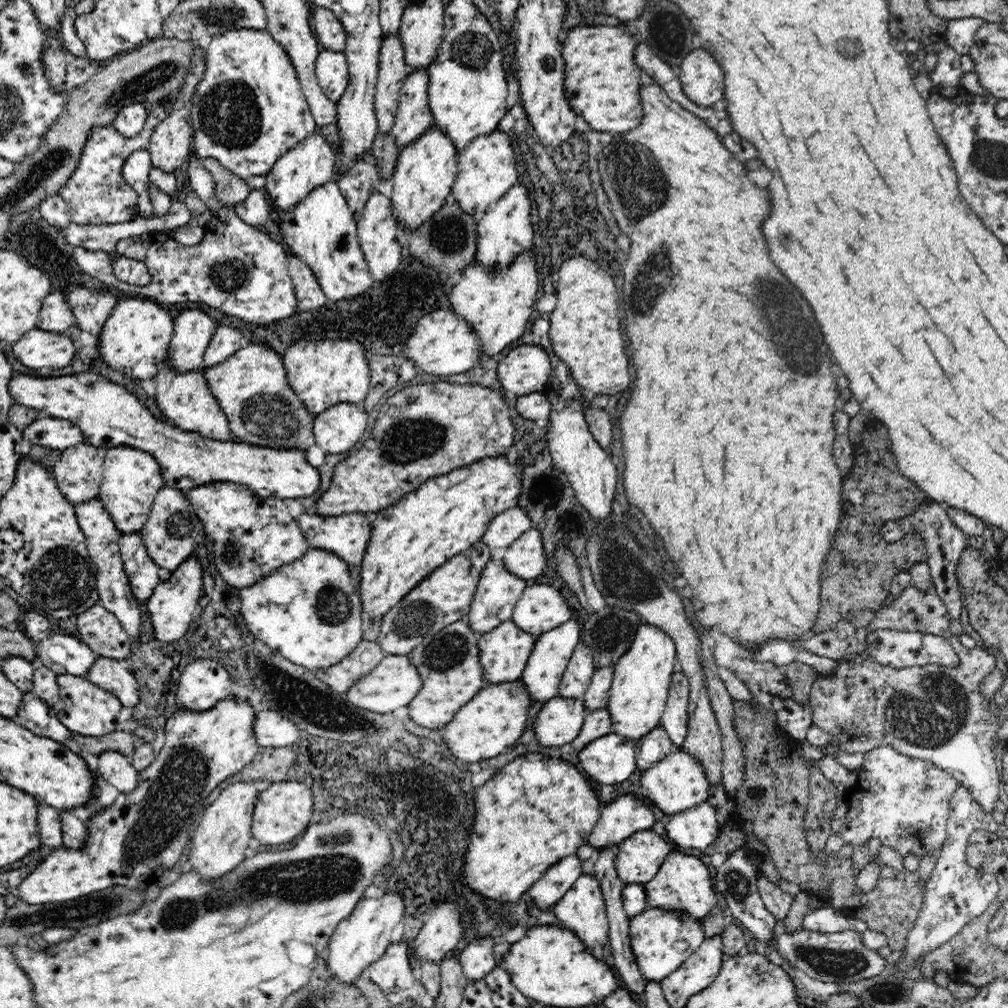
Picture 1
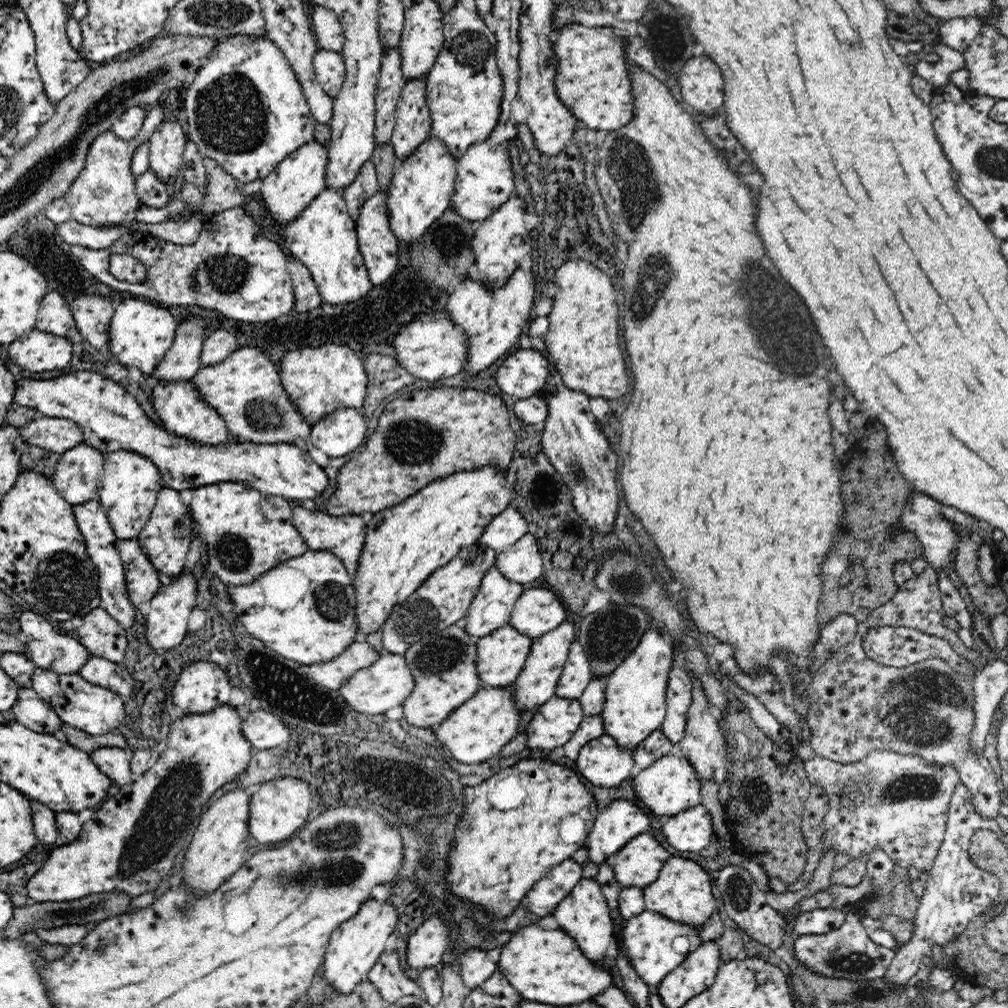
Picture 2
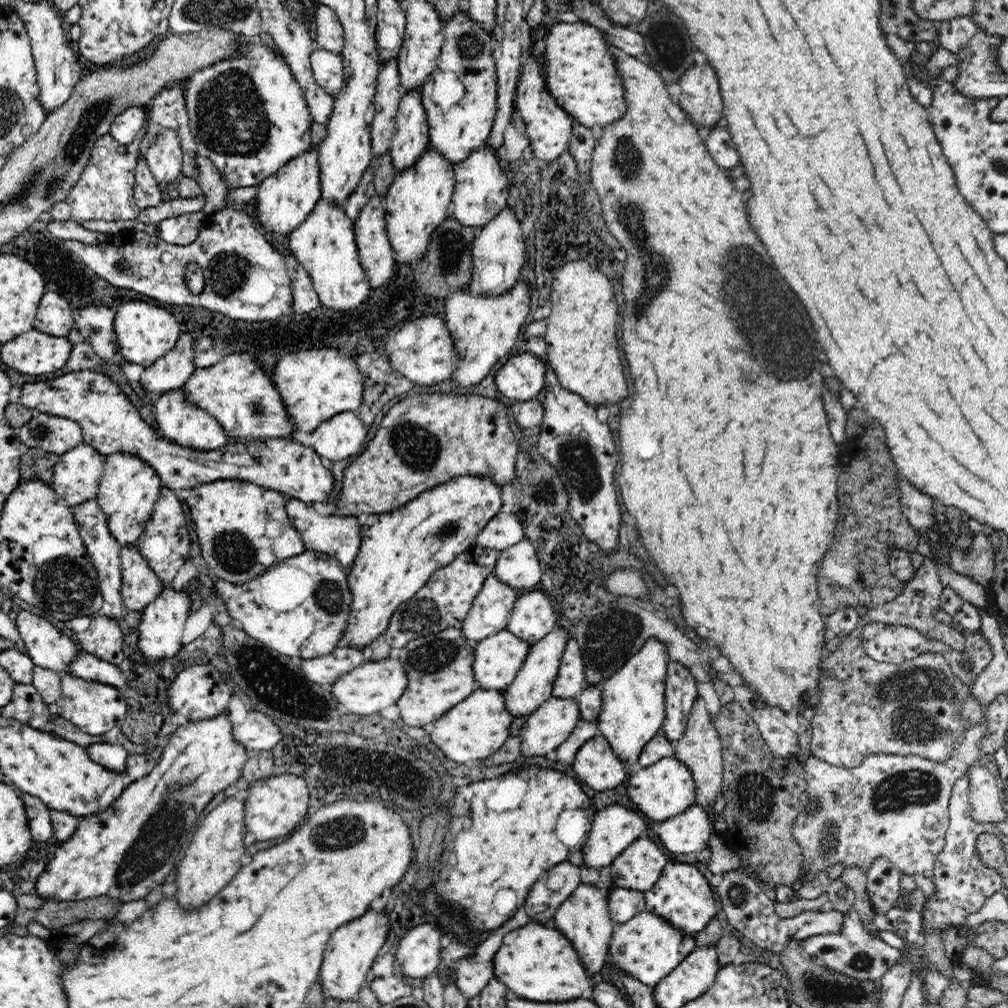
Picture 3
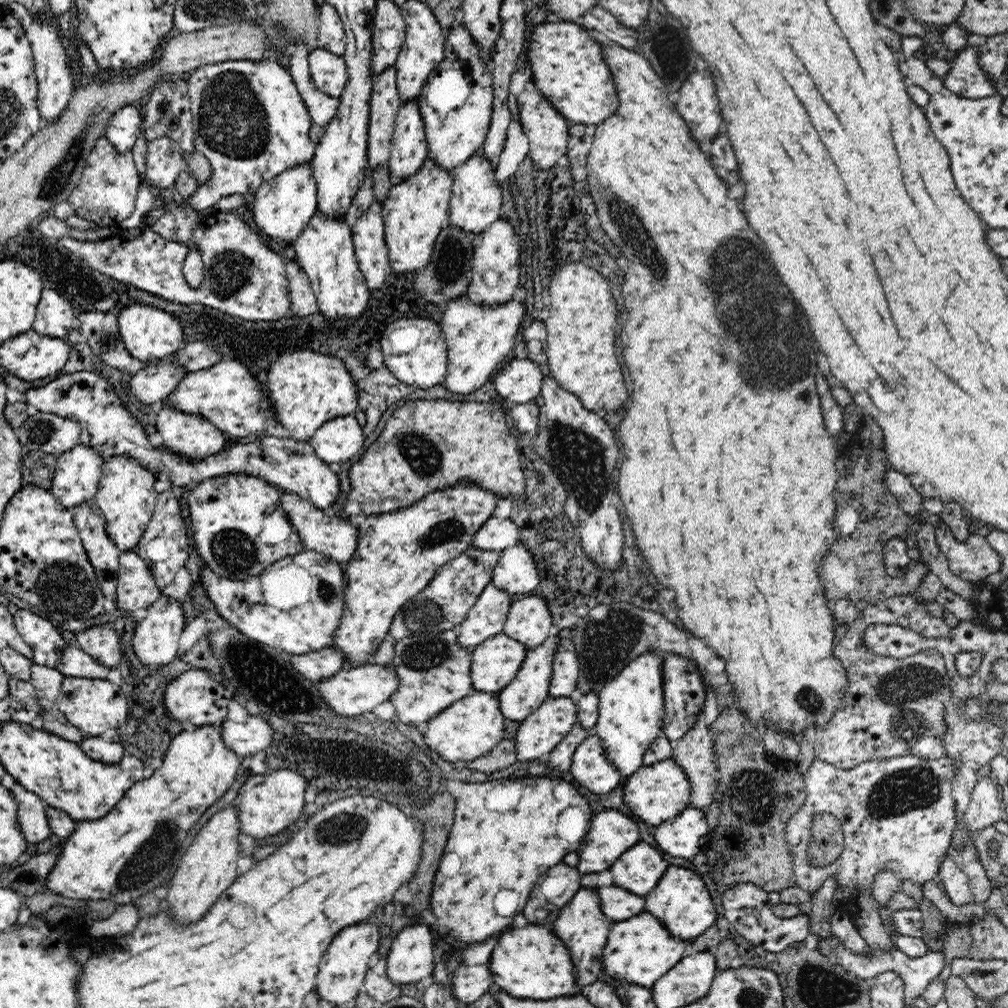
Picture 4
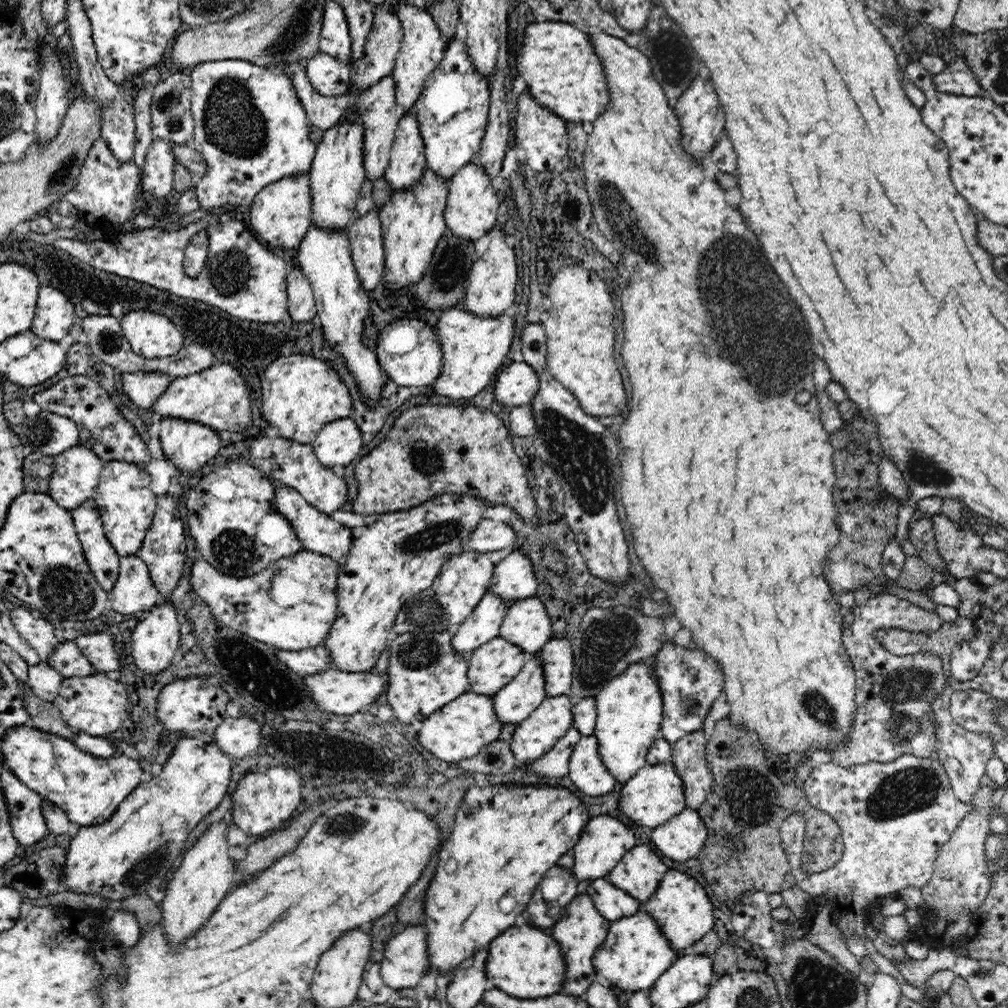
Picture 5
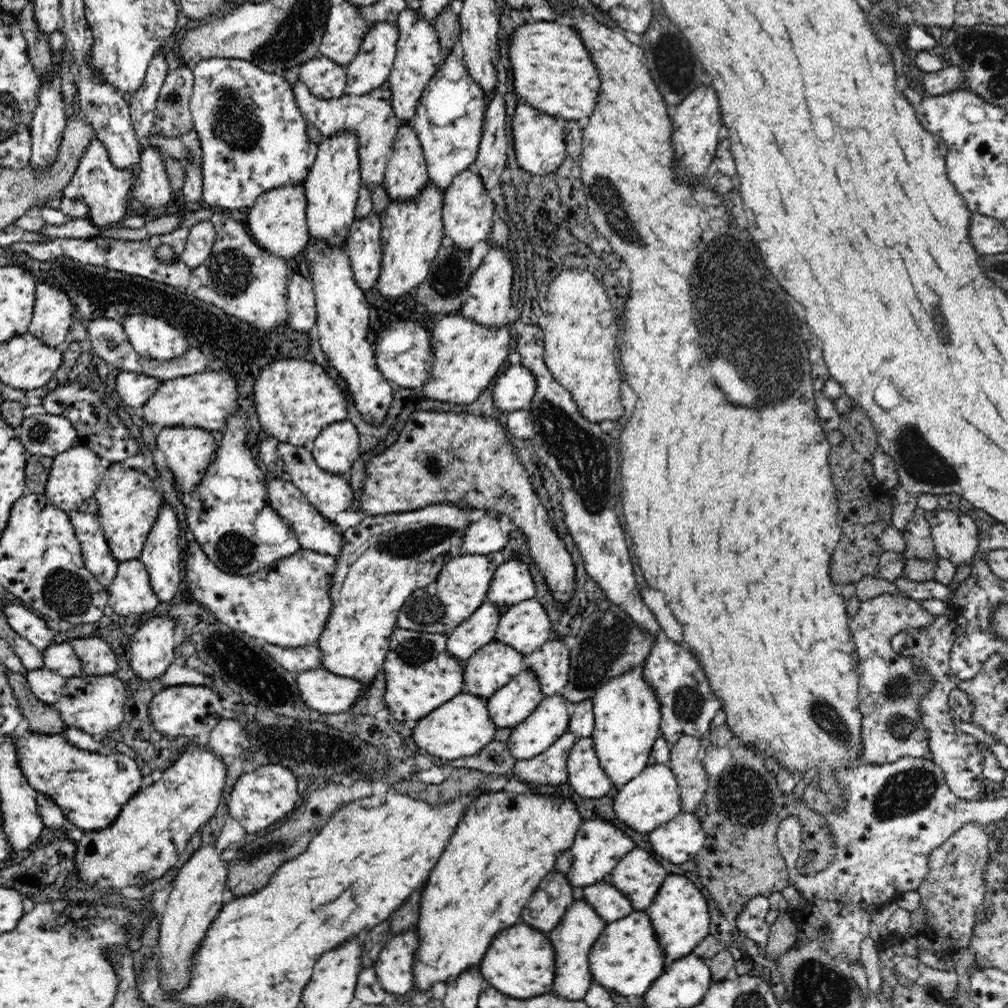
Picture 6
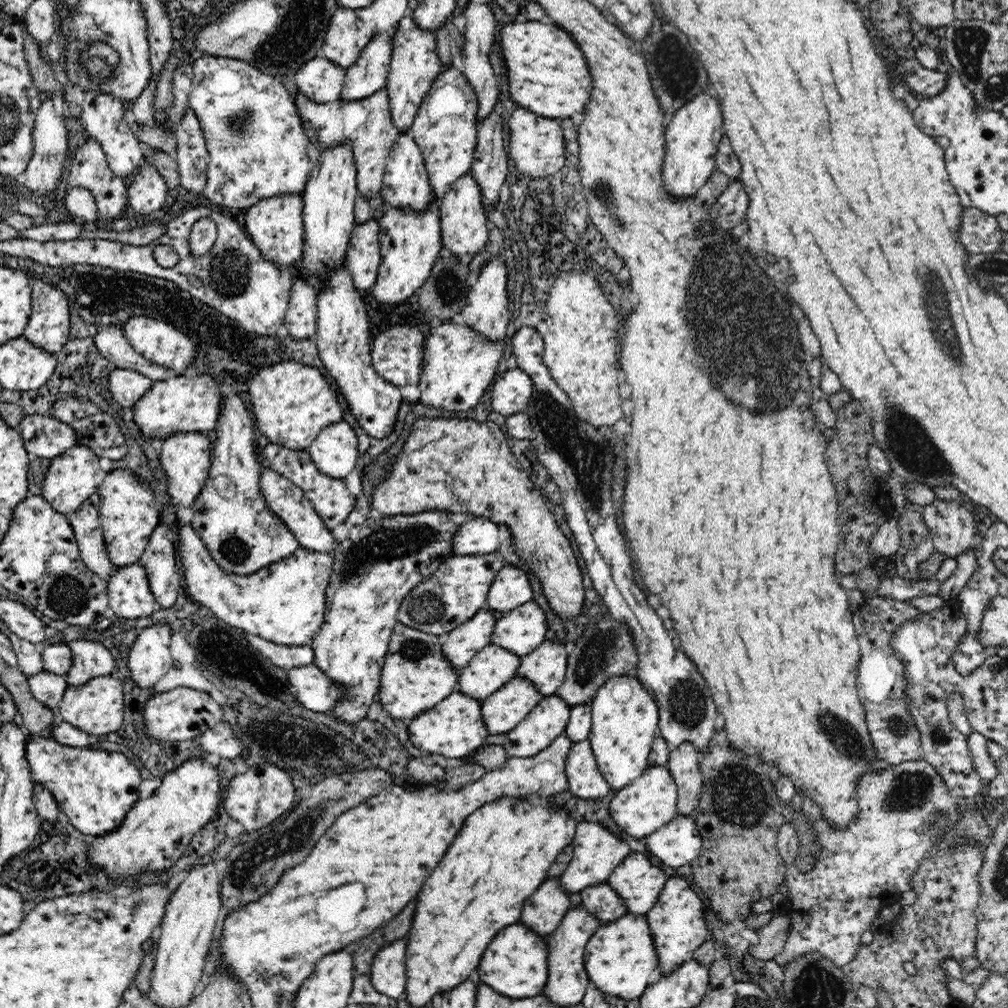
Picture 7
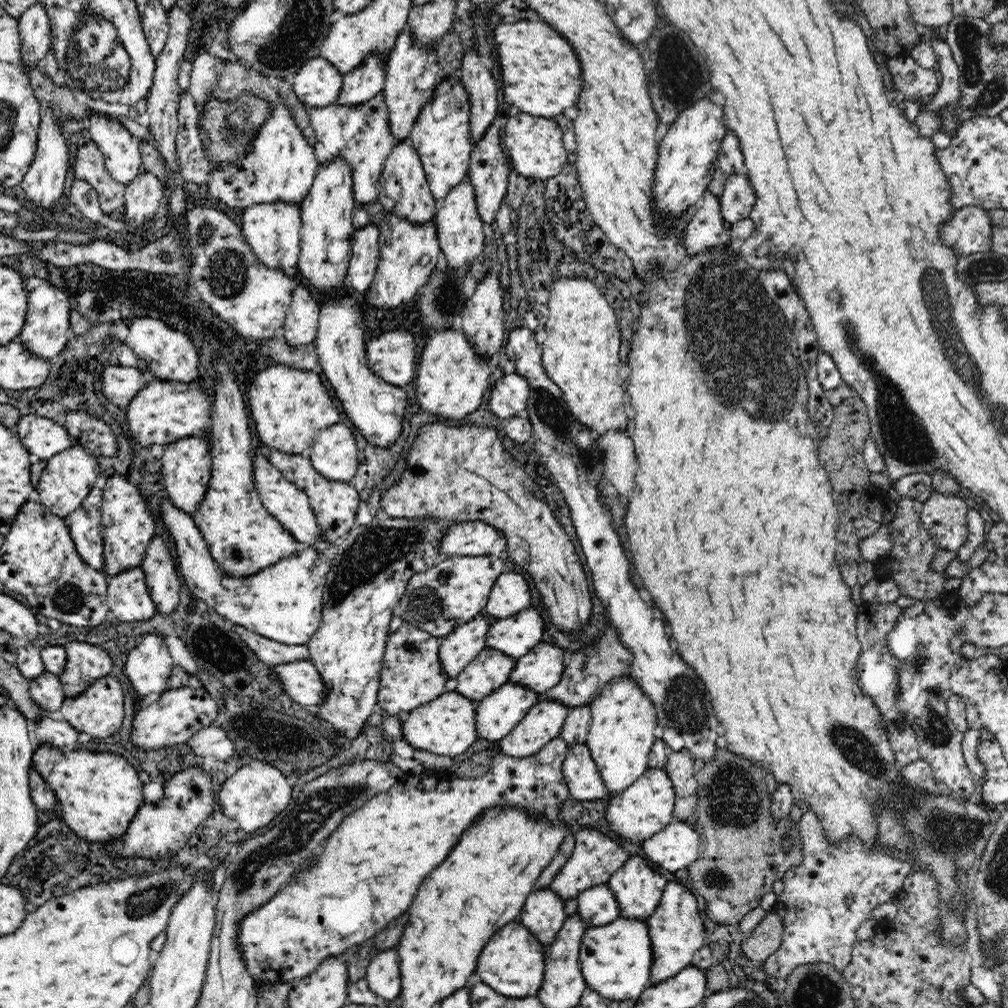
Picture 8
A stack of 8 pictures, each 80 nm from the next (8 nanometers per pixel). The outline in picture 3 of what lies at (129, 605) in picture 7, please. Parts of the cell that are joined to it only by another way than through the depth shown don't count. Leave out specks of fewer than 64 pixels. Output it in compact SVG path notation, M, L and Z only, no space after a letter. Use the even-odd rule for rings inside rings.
M136 545L121 546L119 557L123 570L121 593L124 604L128 610L140 611L158 598L162 583Z

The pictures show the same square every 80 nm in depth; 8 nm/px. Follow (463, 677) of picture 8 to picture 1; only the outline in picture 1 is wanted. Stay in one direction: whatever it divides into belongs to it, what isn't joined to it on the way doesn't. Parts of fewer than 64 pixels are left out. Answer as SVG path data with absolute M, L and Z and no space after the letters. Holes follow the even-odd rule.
M511 619L504 620L496 629L485 632L478 642L480 648L480 663L484 668L484 676L491 684L500 684L502 682L514 682L521 678L524 672L530 654L537 642L537 637L518 629L516 623Z

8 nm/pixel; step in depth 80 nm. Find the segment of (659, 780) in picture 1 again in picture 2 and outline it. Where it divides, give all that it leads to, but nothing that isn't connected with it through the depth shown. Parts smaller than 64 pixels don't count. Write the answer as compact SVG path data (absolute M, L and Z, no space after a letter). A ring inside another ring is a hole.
M683 754L666 755L659 758L652 763L652 766L642 770L638 776L634 777L633 784L637 797L656 816L671 817L698 806L702 802L703 783L698 779L692 763Z

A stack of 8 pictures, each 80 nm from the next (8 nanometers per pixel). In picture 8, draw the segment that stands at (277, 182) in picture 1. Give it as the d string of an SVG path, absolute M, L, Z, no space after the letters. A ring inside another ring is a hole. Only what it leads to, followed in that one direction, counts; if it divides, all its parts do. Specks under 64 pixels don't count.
M264 202L244 209L240 224L246 242L268 268L286 270L297 266L302 230L301 205L296 202Z

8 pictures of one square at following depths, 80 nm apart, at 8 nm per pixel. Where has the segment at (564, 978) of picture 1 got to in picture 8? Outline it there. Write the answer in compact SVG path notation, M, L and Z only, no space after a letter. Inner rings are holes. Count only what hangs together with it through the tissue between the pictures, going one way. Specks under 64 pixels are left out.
M519 921L508 924L502 930L498 930L482 950L476 974L482 978L484 984L492 986L498 994L512 998L536 996L544 980L542 944Z

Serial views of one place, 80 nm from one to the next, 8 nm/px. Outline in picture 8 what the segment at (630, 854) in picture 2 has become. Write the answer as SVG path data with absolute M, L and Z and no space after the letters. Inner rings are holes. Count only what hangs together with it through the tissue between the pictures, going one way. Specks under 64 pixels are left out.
M633 854L610 876L606 885L614 893L622 917L645 921L656 910L668 882L644 858Z

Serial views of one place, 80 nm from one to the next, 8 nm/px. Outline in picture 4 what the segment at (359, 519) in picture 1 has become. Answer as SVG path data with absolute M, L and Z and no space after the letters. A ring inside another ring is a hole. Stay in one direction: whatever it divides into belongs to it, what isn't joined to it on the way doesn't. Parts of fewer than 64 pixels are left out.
M283 491L280 497L284 512L288 515L288 520L300 535L304 550L316 551L331 557L340 564L346 565L353 557L358 546L359 532L356 526L340 516L326 516L319 508L302 497Z

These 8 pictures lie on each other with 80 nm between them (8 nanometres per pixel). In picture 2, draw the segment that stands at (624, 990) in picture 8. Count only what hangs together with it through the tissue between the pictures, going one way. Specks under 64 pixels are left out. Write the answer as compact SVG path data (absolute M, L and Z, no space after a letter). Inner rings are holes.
M644 910L625 922L624 930L622 930L622 948L624 948L626 956L630 958L638 976L646 984L657 986L668 973L680 966L682 961L700 946L702 940L699 934L698 927L677 922L654 911ZM676 936L686 936L690 941L688 952L685 954L678 954L672 950L672 940Z

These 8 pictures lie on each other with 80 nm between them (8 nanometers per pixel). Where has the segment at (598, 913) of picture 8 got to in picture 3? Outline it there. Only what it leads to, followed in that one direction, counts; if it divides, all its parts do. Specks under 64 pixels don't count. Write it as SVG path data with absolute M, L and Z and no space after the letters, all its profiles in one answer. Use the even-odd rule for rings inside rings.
M616 887L608 894L608 908L616 925L626 923L636 914L645 911L644 893L640 890Z

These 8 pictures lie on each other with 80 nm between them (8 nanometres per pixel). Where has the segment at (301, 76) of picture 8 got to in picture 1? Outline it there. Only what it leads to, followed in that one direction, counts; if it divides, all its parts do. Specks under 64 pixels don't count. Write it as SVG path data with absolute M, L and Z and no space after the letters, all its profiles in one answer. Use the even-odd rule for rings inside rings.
M320 50L315 62L315 75L324 94L338 104L349 83L345 53Z

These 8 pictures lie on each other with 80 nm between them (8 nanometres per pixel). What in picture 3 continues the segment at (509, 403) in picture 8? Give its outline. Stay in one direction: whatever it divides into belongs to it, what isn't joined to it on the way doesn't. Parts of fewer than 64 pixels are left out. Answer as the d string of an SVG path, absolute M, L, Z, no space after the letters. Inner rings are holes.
M530 350L508 358L495 378L498 390L511 401L536 399L545 386L547 365Z

